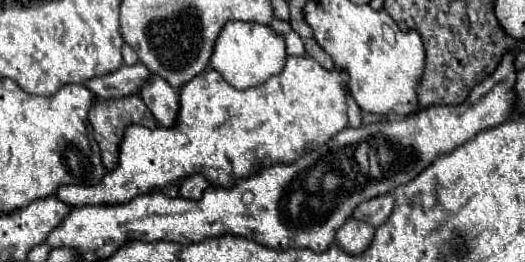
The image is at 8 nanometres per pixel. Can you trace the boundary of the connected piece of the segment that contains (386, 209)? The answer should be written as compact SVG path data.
M383 194L381 198L371 198L369 202L361 202L355 210L353 210L353 218L361 220L361 222L369 222L371 226L381 226L381 222L385 222L385 218L389 218L393 210L393 196L391 194Z

